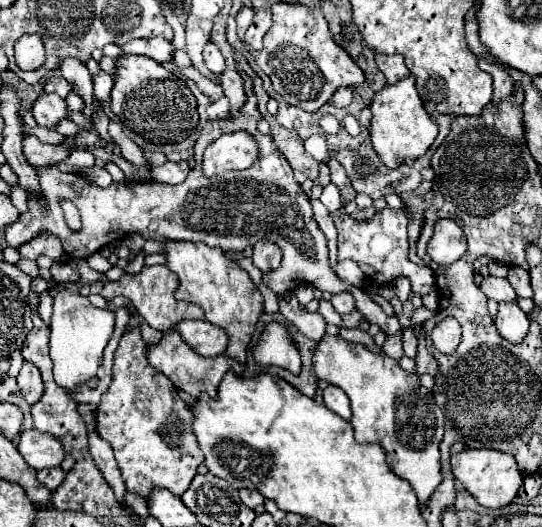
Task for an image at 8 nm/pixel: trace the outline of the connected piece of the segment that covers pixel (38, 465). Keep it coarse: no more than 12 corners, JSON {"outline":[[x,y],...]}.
{"outline":[[37,429],[21,433],[19,453],[33,469],[59,467],[65,451]]}

